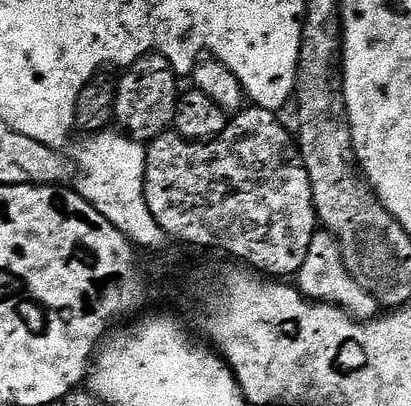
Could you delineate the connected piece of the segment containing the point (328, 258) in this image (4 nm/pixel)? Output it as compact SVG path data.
M319 228L308 248L308 257L297 272L296 285L307 298L313 298L315 302L330 302L334 306L341 306L354 318L365 320L375 317L379 313L379 295L370 290L361 277L347 266L343 247L338 235L325 228Z

